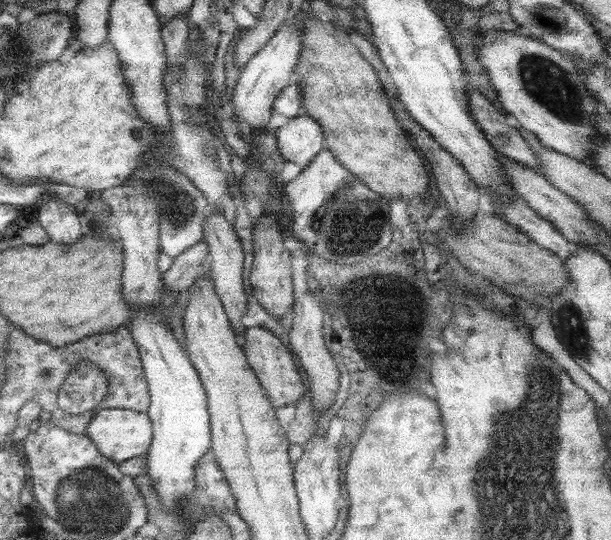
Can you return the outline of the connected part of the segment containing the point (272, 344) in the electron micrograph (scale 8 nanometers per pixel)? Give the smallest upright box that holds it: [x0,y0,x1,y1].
[243,326,305,411]

